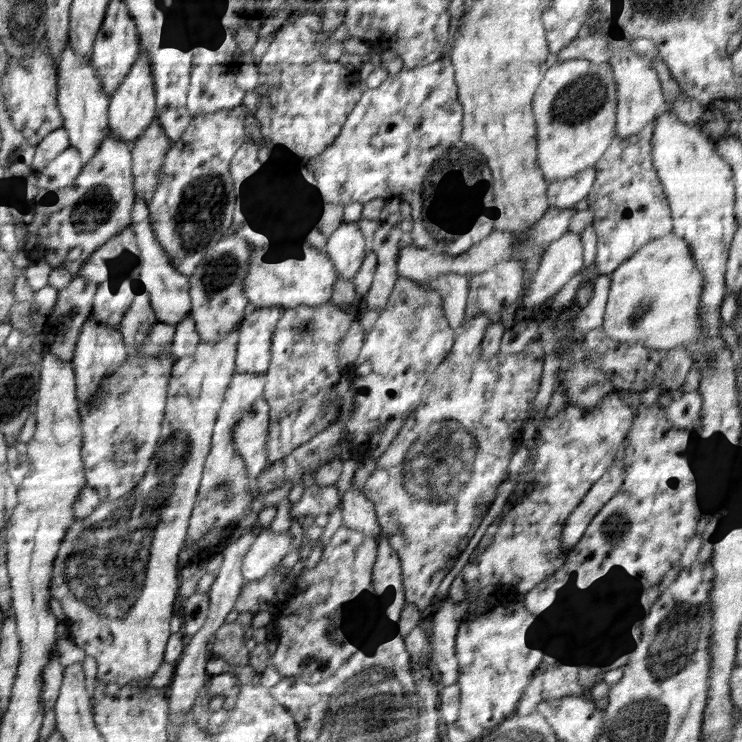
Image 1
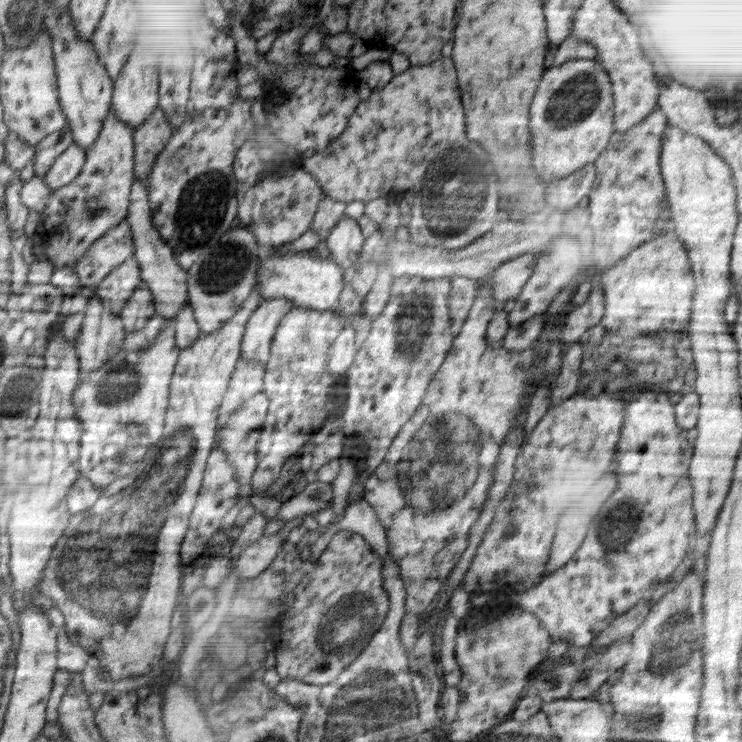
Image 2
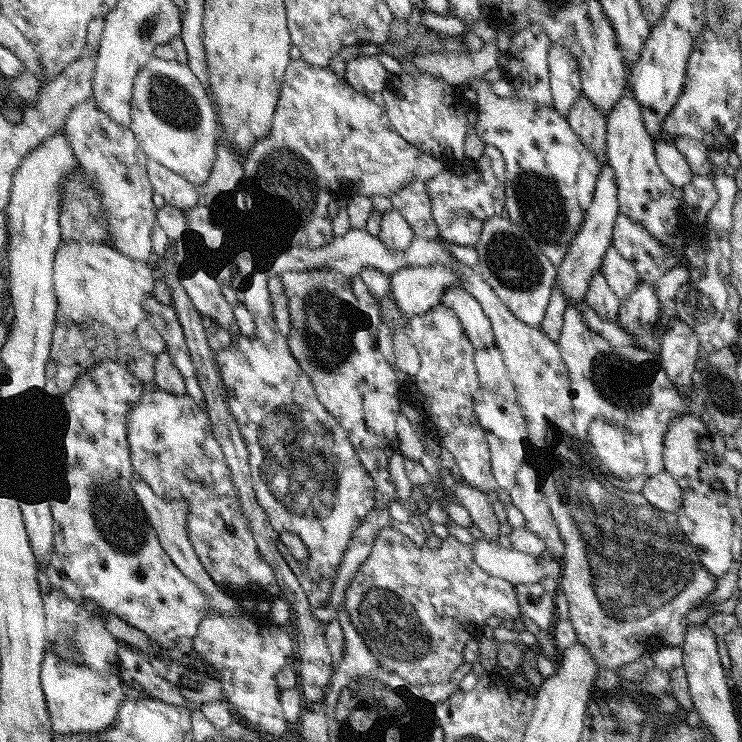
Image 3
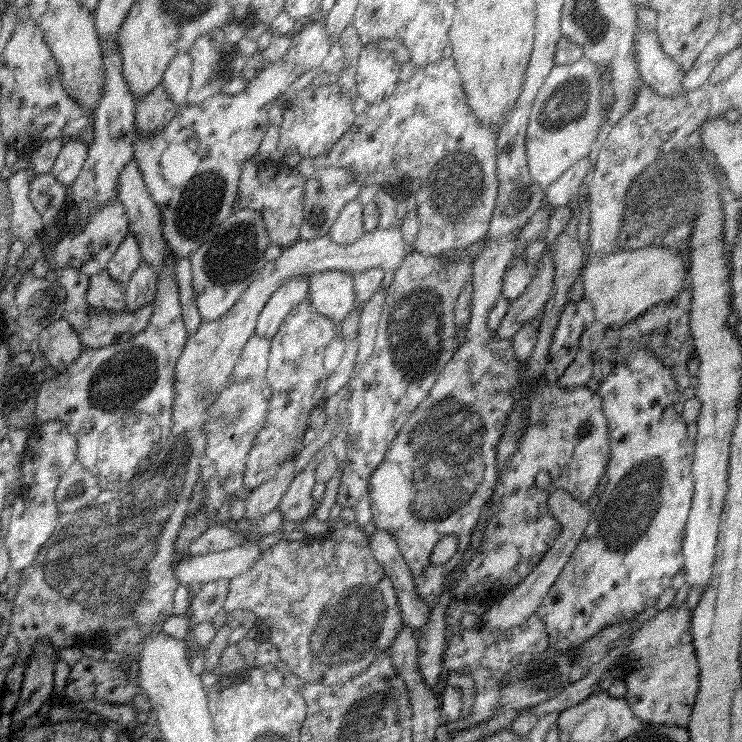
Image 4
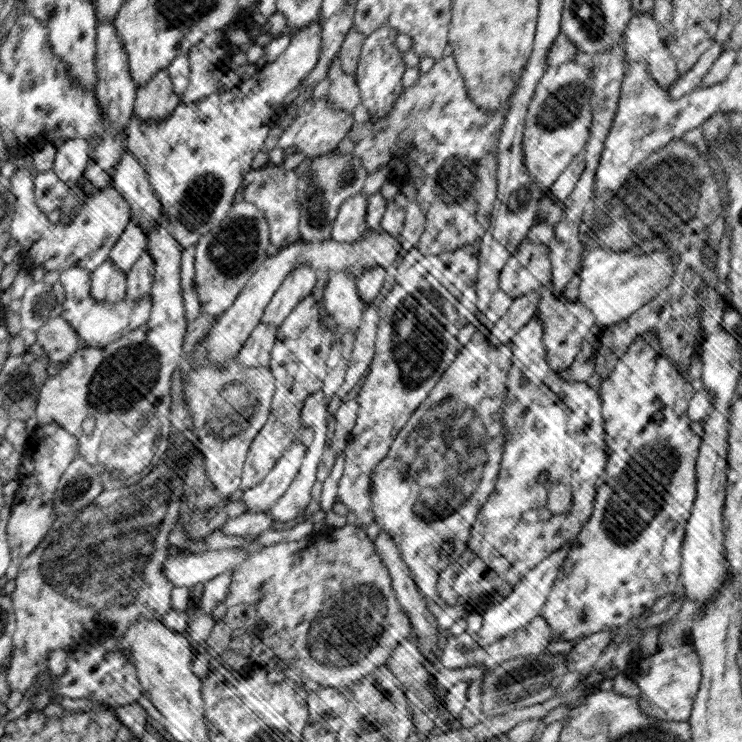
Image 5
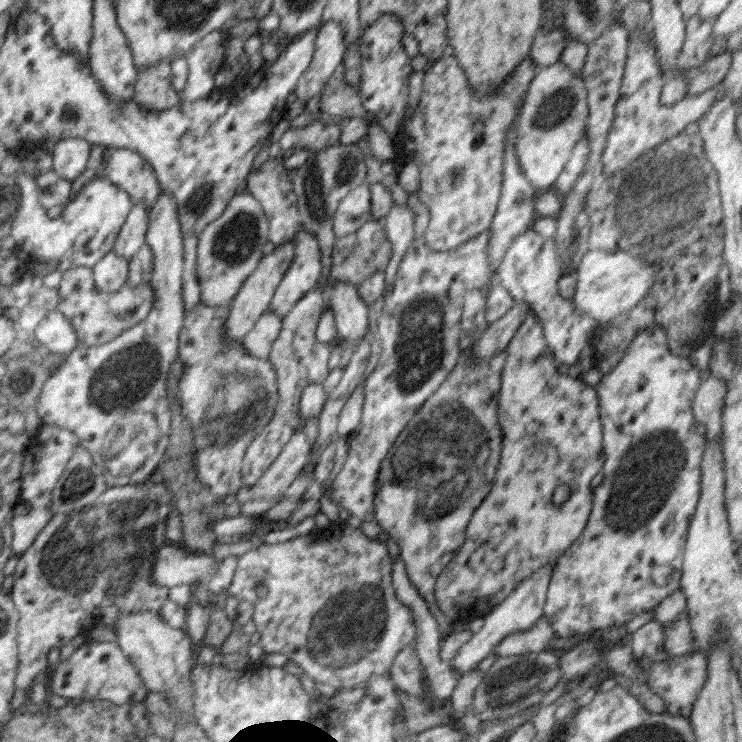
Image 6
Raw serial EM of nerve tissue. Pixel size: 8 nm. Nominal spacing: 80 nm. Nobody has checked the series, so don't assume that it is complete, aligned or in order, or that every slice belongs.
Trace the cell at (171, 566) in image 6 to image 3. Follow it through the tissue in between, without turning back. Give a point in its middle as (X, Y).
(509, 565)

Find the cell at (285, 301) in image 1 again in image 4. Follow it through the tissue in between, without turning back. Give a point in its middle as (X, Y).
(332, 294)

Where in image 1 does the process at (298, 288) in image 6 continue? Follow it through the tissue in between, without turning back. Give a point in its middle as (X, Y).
(255, 343)

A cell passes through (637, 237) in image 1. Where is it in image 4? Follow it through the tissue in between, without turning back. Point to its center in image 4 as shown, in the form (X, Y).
(657, 123)

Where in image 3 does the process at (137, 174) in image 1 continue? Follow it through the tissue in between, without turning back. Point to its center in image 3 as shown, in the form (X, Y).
(589, 126)

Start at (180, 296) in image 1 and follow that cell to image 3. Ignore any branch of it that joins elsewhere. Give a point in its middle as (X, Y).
(584, 256)

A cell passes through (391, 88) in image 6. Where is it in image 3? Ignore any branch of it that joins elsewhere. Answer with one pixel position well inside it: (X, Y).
(364, 75)

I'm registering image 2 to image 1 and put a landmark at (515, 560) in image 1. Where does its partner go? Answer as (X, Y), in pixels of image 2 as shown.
(515, 560)

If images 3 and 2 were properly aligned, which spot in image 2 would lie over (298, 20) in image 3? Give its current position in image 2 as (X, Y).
(443, 20)

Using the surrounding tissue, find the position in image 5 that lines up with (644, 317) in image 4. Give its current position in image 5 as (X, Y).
(644, 317)

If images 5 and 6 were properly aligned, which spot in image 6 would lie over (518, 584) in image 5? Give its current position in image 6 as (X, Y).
(518, 584)

